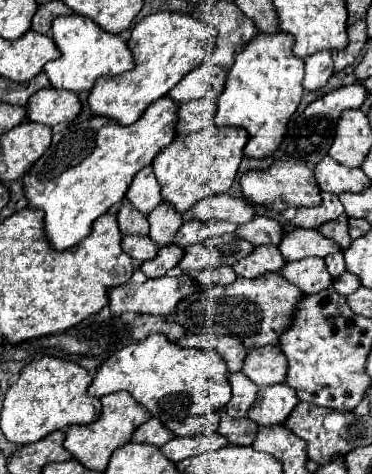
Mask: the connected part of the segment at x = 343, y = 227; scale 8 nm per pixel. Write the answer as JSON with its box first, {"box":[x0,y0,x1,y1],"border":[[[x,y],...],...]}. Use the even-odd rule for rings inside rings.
{"box":[319,213,351,249],"border":[[[343,213],[339,219],[335,219],[333,223],[325,223],[325,227],[321,227],[319,231],[321,235],[333,239],[335,243],[341,245],[341,249],[347,249],[351,245],[351,237],[349,237],[349,217]]]}

